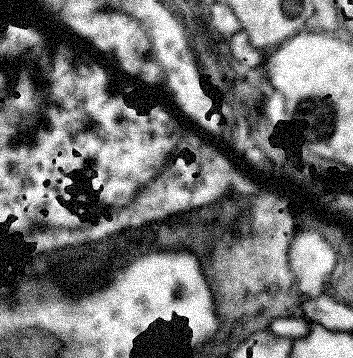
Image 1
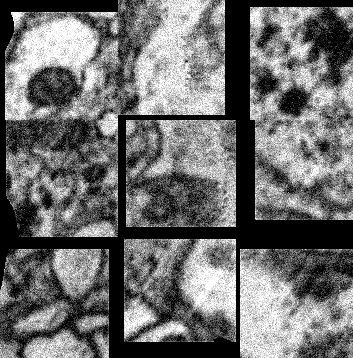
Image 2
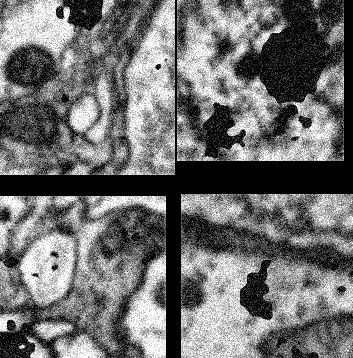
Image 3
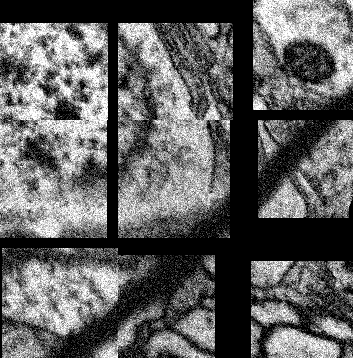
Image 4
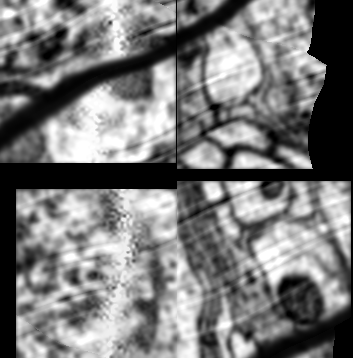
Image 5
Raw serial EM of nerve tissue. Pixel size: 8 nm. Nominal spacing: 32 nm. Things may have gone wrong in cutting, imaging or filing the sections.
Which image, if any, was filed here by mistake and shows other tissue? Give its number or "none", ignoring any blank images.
none

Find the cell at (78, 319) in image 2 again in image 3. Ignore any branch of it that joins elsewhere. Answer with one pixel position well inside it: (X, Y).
(47, 331)

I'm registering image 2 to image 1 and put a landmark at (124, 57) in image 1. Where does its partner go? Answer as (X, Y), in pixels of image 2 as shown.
(255, 39)

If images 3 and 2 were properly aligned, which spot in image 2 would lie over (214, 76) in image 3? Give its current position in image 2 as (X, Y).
(258, 115)

